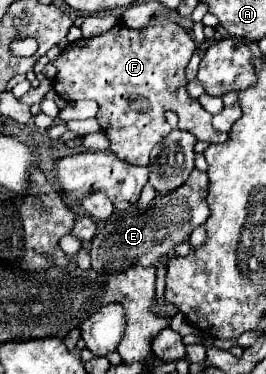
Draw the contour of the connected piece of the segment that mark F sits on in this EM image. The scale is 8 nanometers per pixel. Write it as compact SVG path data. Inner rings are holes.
M152 19L150 25L140 31L116 25L104 35L78 39L60 53L54 61L58 67L54 91L66 101L98 101L100 111L96 119L110 137L110 151L132 165L146 167L152 147L170 133L170 125L164 117L166 111L174 111L178 115L178 129L196 135L198 141L228 141L228 133L212 127L212 115L204 111L200 101L186 95L184 69L196 49L198 45L192 37L170 19Z

